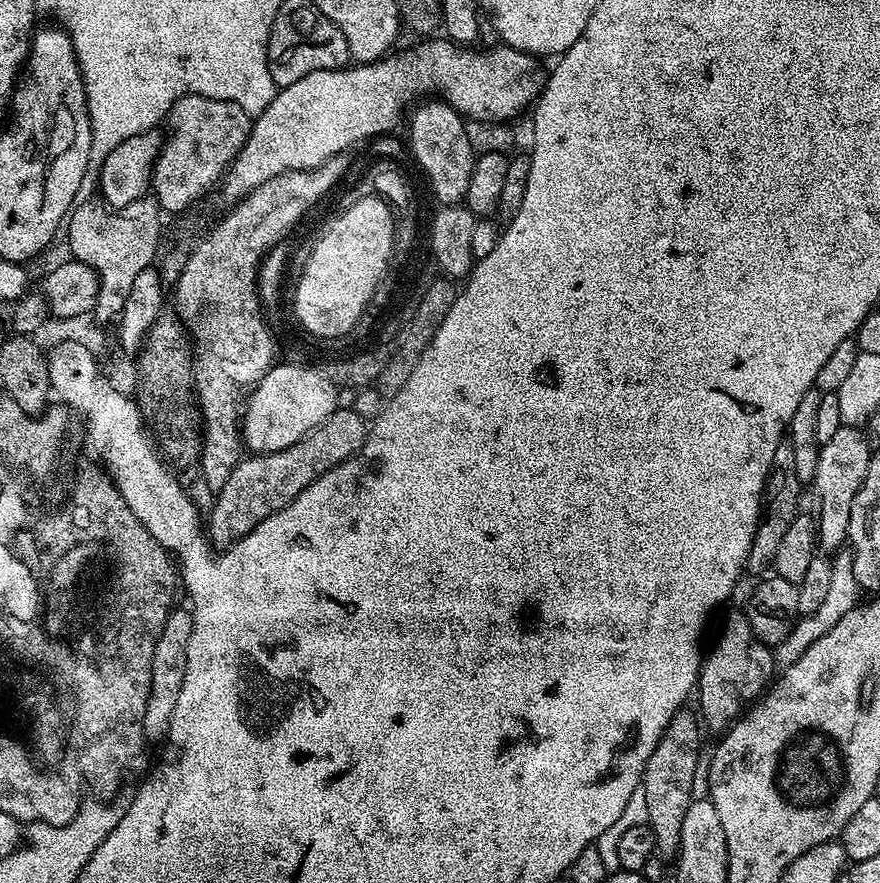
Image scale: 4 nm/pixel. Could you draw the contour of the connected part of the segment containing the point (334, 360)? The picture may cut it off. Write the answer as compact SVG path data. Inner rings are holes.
M285 238L271 249L269 255L264 257L264 263L260 265L260 274L256 282L256 291L260 293L260 307L262 315L275 337L275 343L282 349L283 359L289 364L302 364L323 370L332 368L332 364L340 364L344 352L339 348L339 343L328 338L312 337L305 328L293 316L290 311L289 300L293 295L296 283L300 281L300 271L304 269L304 262L311 252L311 244L304 239L297 239L296 245L291 244L291 239ZM315 347L314 352L308 349Z

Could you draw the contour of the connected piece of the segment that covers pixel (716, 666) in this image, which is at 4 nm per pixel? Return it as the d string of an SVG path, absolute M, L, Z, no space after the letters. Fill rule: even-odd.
M747 615L730 617L724 633L709 652L707 649L700 665L700 678L694 696L700 699L698 712L703 723L707 727L709 724L716 734L723 733L745 711L746 706L751 705L769 687L773 676L773 649L752 633Z

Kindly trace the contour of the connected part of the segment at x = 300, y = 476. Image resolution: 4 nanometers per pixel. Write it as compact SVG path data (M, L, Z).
M350 406L337 407L326 423L315 428L286 450L248 454L234 466L226 486L215 493L211 501L212 513L206 516L206 535L213 545L231 546L254 531L261 522L282 510L302 490L310 487L322 474L337 468L343 460L350 460L359 452L366 439L366 422Z

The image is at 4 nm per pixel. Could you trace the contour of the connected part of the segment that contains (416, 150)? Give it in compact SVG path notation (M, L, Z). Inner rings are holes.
M439 98L417 103L411 112L412 125L408 128L408 136L406 135L411 159L416 159L421 170L428 175L428 184L432 187L433 194L440 199L441 205L459 205L466 194L466 186L470 186L474 159L470 138L466 138L464 129L465 117ZM428 102L429 104L424 104Z

